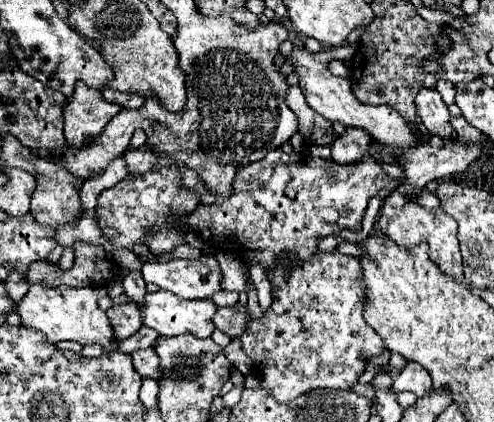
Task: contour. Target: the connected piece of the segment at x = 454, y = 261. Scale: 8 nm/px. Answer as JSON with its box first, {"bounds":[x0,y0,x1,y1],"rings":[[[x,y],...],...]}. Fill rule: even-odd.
{"bounds":[378,190,464,282],"rings":[[[396,190],[384,200],[384,206],[378,214],[378,228],[384,236],[388,236],[390,240],[394,240],[398,246],[406,246],[412,248],[416,244],[420,244],[422,240],[426,240],[428,248],[430,248],[430,258],[434,264],[438,264],[438,268],[452,276],[456,282],[464,280],[462,274],[462,256],[458,250],[458,238],[456,238],[456,220],[452,216],[448,216],[444,210],[434,208],[434,210],[426,210],[416,202],[408,202],[406,198],[402,198],[402,194],[398,194]]]}

